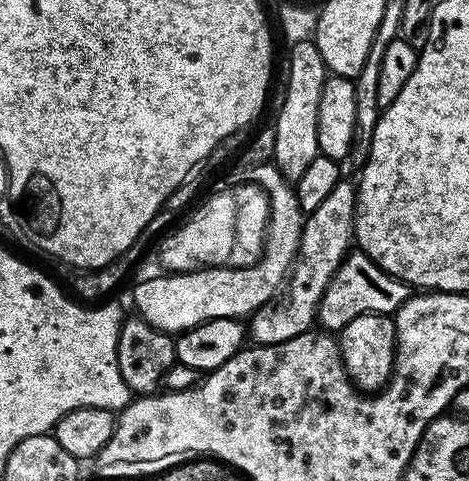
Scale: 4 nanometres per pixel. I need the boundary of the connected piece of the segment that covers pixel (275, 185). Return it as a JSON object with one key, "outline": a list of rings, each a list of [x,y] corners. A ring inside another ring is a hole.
{"outline":[[[252,166],[249,170],[250,181],[267,193],[269,221],[267,240],[263,254],[253,266],[236,268],[233,266],[208,266],[189,270],[185,274],[164,273],[164,278],[147,278],[139,282],[132,292],[138,317],[144,318],[153,328],[164,330],[172,336],[178,336],[185,330],[191,330],[209,320],[218,318],[246,319],[270,302],[286,283],[295,257],[299,255],[301,232],[305,215],[295,195],[292,183],[284,178],[282,172],[274,166]]]}

